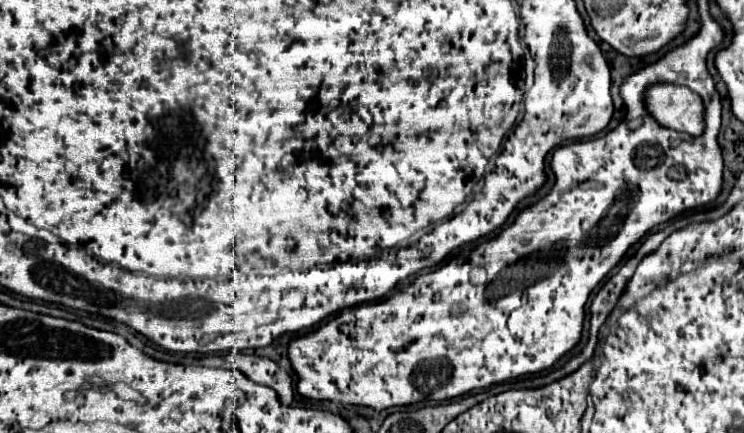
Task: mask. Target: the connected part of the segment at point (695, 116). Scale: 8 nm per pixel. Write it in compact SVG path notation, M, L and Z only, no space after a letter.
M656 84L648 88L644 100L660 124L690 136L704 132L704 104L696 92L684 86Z

